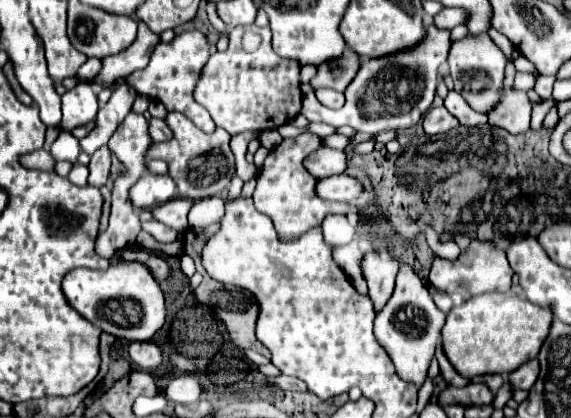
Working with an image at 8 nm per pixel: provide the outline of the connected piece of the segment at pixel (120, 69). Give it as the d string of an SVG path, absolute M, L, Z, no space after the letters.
M138 22L138 38L134 40L134 44L128 46L128 50L122 50L122 54L108 56L102 60L102 68L94 78L94 86L114 88L120 78L128 78L128 74L142 70L148 64L150 54L158 42L160 38L150 32L142 22Z

